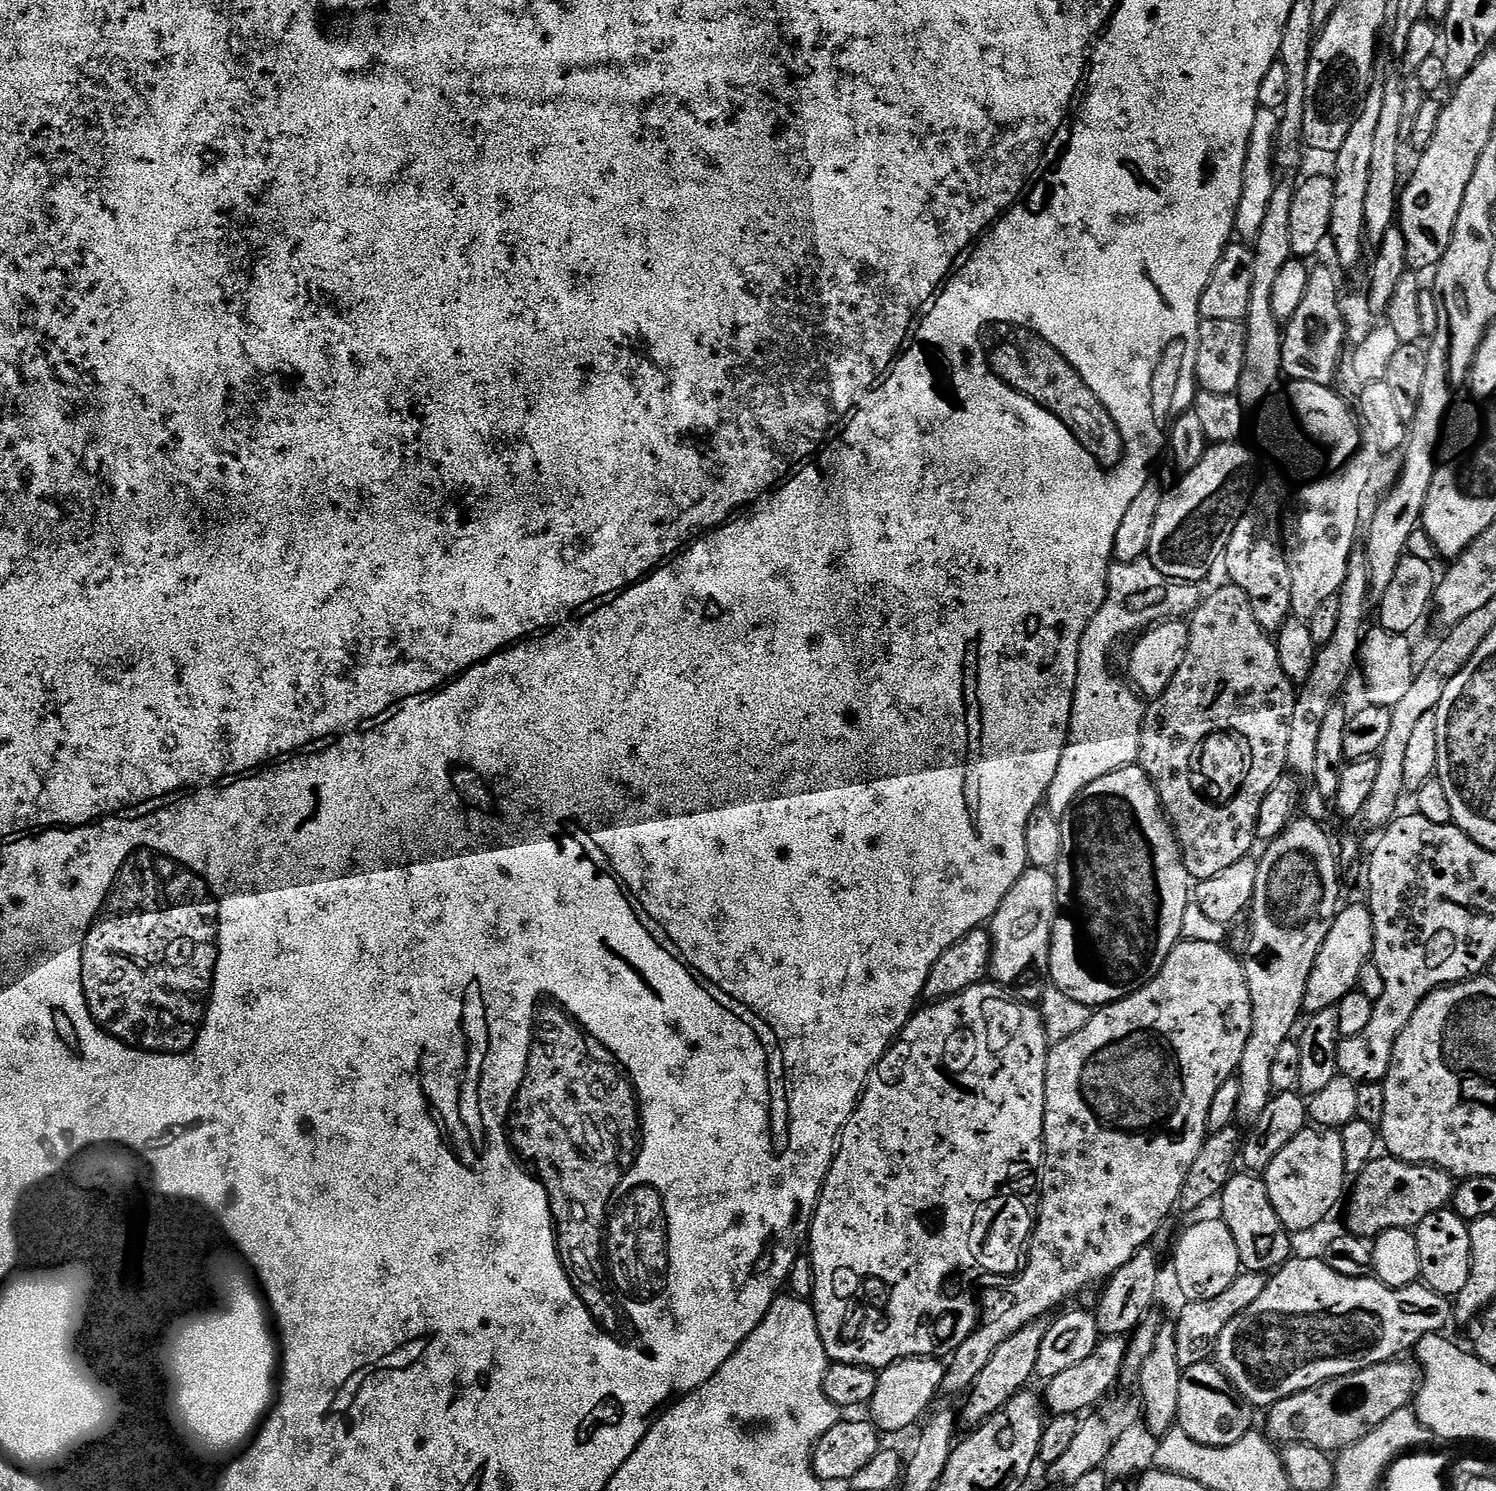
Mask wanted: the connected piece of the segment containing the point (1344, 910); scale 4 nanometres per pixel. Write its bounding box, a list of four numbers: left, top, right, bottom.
[1304,902,1374,1013]

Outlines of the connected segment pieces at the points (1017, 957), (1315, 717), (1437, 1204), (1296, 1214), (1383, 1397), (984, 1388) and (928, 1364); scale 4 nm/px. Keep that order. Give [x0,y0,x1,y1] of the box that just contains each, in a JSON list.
[[990,866,1058,997],[1286,550,1370,778],[1347,1154,1457,1238],[1262,1126,1346,1234],[1267,1359,1418,1454],[962,1318,1052,1429],[870,1358,945,1434]]

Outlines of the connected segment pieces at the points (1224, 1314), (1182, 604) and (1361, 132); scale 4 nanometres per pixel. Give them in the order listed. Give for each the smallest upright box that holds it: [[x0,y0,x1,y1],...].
[[1174,1271,1267,1369],[1046,558,1202,817],[1330,79,1384,268]]

